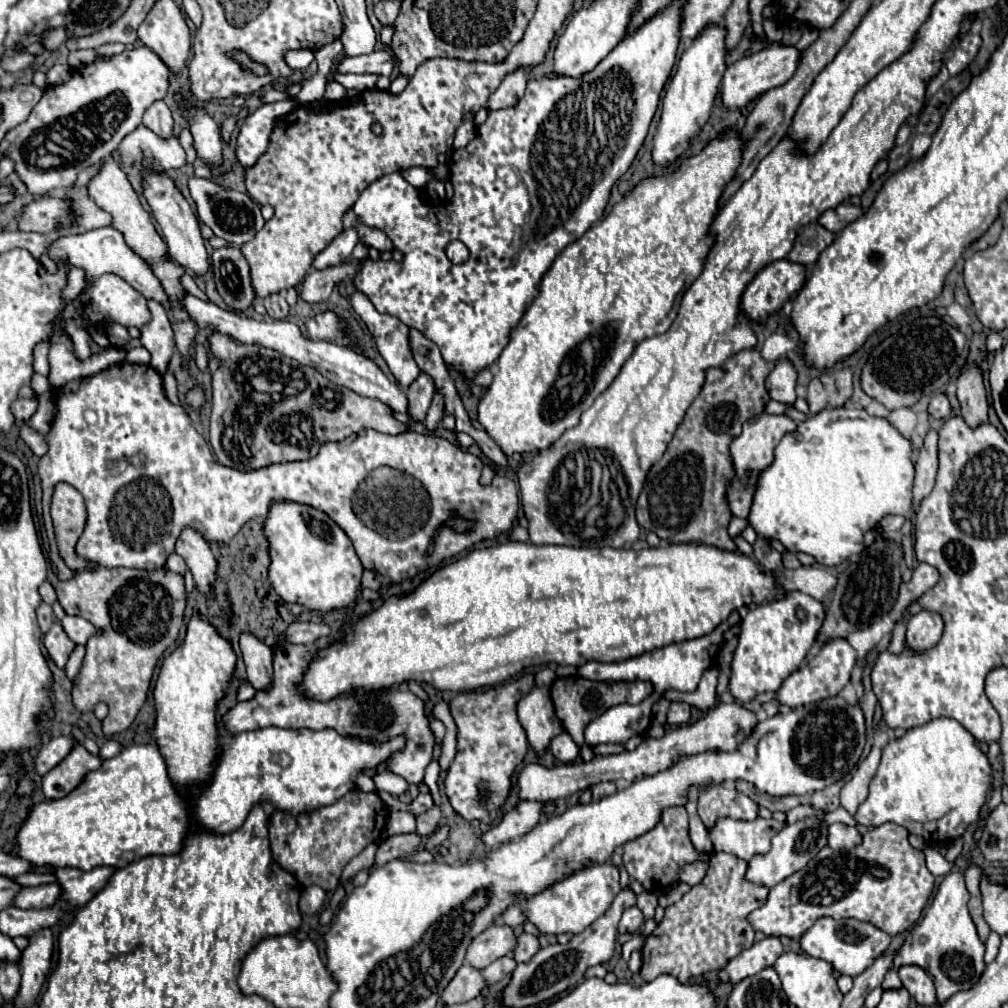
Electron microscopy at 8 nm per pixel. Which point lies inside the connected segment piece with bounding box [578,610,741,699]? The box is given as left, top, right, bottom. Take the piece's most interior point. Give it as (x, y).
(679, 666)

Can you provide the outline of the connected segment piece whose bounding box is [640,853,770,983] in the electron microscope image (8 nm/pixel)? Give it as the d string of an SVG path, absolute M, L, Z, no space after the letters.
M716 853L712 857L710 869L708 869L704 881L700 885L692 887L678 903L670 905L664 911L664 919L646 937L644 947L642 947L642 969L640 969L640 977L644 981L656 979L660 973L670 973L670 975L678 977L678 981L688 983L692 977L702 977L706 973L726 967L732 957L736 957L740 951L752 947L754 929L748 925L746 915L766 903L766 895L770 889L746 881L744 879L746 867L748 867L748 863L744 859L736 859L734 855L728 855L728 853Z

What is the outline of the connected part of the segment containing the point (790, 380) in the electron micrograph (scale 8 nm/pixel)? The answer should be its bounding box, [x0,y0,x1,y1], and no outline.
[766,361,796,405]

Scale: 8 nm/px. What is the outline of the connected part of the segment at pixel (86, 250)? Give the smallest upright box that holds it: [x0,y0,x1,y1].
[48,227,172,309]

